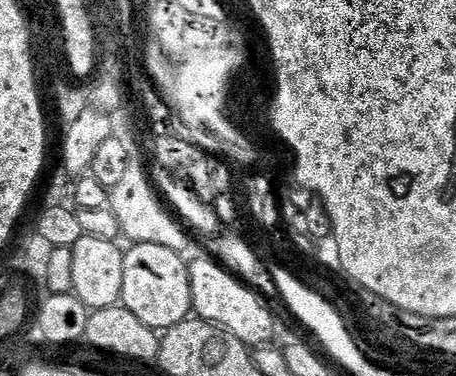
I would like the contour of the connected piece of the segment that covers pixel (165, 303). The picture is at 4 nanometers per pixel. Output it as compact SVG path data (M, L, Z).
M153 243L132 244L123 254L125 279L121 279L122 305L145 327L166 331L188 320L192 316L191 270L180 254L169 251L169 247L157 247Z

